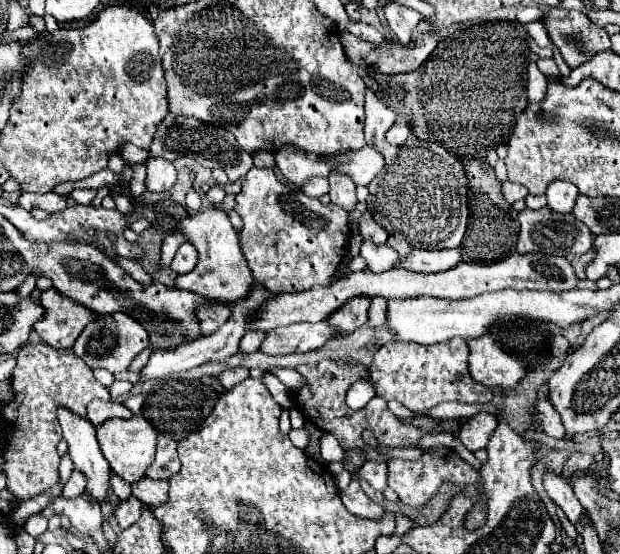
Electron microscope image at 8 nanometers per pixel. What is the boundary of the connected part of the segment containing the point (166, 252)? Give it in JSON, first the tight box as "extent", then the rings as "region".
{"extent":[156,232,188,270],"region":[[[174,232],[167,235],[161,246],[161,256],[156,263],[157,270],[163,270],[170,266],[177,249],[184,242],[188,242],[187,238],[180,232]]]}

